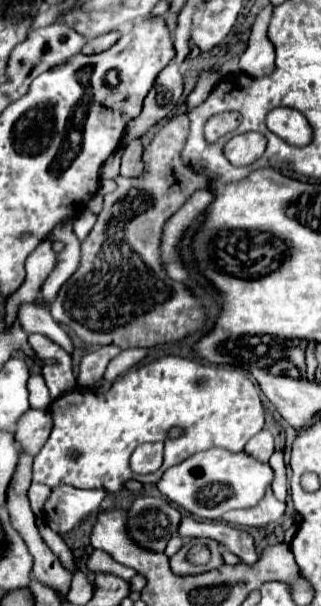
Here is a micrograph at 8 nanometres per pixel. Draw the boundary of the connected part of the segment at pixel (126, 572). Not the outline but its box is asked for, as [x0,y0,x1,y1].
[87,551,137,581]

